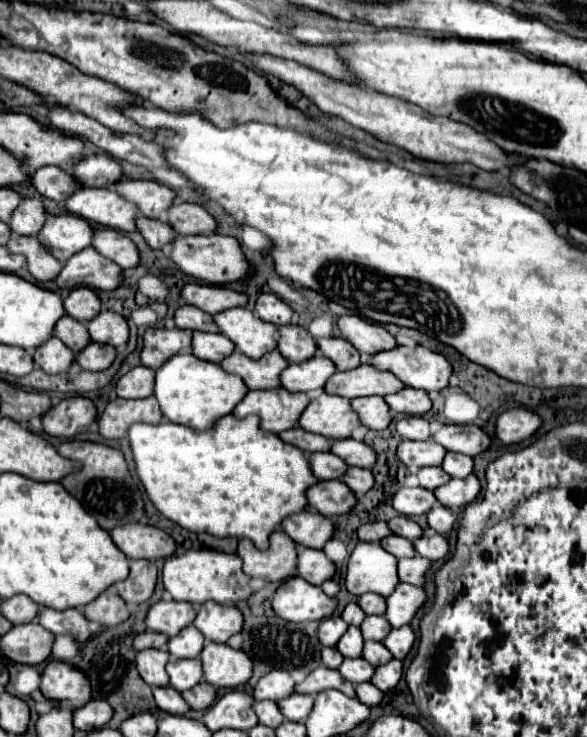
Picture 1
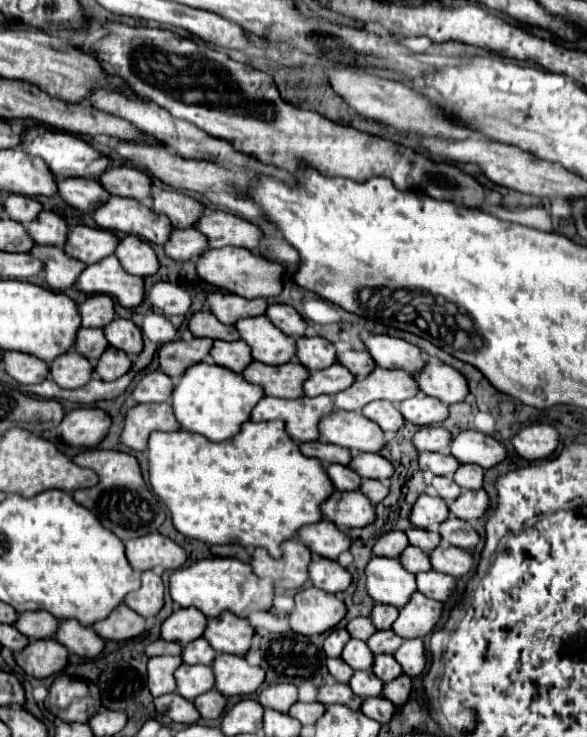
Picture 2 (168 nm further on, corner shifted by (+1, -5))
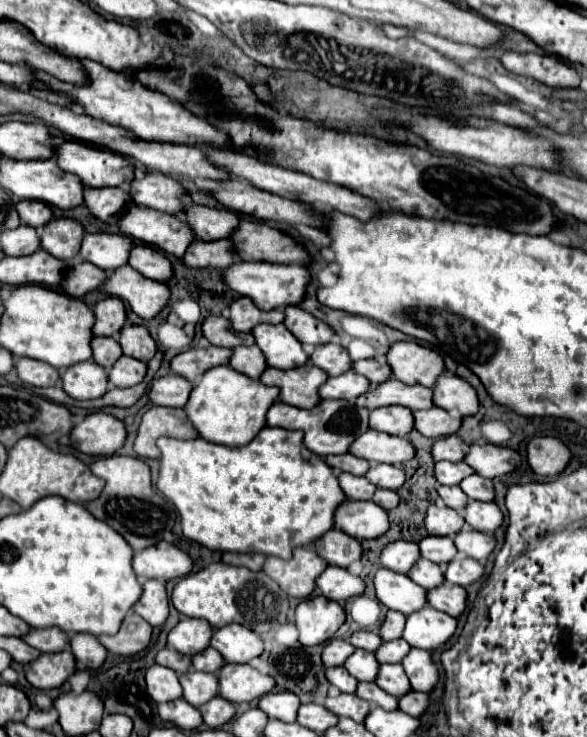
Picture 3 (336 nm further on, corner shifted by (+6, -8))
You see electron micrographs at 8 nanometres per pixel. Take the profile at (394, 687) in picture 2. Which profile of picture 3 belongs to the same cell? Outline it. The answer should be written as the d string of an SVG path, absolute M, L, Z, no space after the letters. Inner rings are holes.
M411 691L399 699L399 709L411 717L421 717L427 711L427 707L429 707L429 695L425 693Z

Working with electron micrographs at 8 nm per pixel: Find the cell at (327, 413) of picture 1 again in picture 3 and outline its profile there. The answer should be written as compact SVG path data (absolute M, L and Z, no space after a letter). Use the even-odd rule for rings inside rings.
M369 429L351 445L351 453L371 463L389 463L399 467L413 459L415 447L407 437L391 437Z

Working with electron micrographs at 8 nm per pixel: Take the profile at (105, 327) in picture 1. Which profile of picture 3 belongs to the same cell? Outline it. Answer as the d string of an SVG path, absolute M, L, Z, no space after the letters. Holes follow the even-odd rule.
M129 323L121 329L117 339L123 347L123 355L129 355L129 357L135 357L141 361L151 361L153 355L157 353L157 343L145 325Z

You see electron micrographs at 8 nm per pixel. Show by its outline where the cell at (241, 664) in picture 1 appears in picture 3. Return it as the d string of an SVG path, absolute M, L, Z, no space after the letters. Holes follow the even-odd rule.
M223 665L219 671L219 695L231 703L251 703L261 695L269 693L275 687L275 679L271 675L263 675L251 665Z

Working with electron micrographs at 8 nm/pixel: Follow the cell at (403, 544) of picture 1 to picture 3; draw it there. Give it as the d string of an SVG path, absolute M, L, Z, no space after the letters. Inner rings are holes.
M419 559L417 565L409 571L409 577L411 581L415 581L417 585L425 587L425 589L433 589L433 587L439 587L441 583L445 583L445 573L439 565L435 563L429 563L427 559Z

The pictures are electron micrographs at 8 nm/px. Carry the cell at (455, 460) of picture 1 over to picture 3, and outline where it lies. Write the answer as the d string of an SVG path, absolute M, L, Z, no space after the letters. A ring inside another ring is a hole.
M471 475L471 477L463 479L459 487L473 501L493 501L495 499L495 491L493 491L493 481L491 479L485 479L485 477L479 477L479 475Z

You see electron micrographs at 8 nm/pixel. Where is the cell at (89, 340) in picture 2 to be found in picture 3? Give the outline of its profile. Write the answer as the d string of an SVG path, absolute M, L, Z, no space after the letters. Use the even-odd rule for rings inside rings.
M93 337L91 343L93 343L91 345L93 347L93 361L97 361L107 371L113 365L113 361L117 361L123 355L121 345L113 337Z

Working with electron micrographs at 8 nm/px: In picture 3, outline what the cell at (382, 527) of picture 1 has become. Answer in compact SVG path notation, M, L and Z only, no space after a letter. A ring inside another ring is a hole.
M397 541L397 543L391 543L383 549L381 563L383 563L383 567L387 567L395 573L407 575L407 571L411 571L413 563L417 563L417 557L421 557L417 543Z

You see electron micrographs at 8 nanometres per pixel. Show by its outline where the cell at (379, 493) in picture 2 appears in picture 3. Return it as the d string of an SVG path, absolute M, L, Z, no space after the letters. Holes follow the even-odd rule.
M377 489L375 495L373 495L373 501L383 507L385 511L391 511L399 505L399 495L395 491L389 491L389 489Z

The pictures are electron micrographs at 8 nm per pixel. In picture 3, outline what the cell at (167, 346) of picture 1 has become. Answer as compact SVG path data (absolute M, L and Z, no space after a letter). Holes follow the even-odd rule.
M191 347L183 353L179 353L173 361L171 361L171 369L173 373L189 379L191 383L197 383L201 379L201 375L217 365L225 365L227 359L231 357L231 349L223 349L223 347Z

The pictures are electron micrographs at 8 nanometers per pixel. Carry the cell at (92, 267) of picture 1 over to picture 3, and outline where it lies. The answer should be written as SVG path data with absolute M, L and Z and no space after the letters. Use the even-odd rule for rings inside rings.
M129 265L111 271L111 277L101 291L127 301L141 319L153 319L171 299L171 291L165 283L147 279Z

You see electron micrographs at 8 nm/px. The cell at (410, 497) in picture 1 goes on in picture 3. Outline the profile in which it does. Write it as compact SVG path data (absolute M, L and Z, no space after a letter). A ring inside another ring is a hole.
M431 505L427 509L427 517L425 517L425 527L429 531L429 535L441 535L441 537L453 537L457 531L461 531L465 527L463 517L449 507L437 507Z

